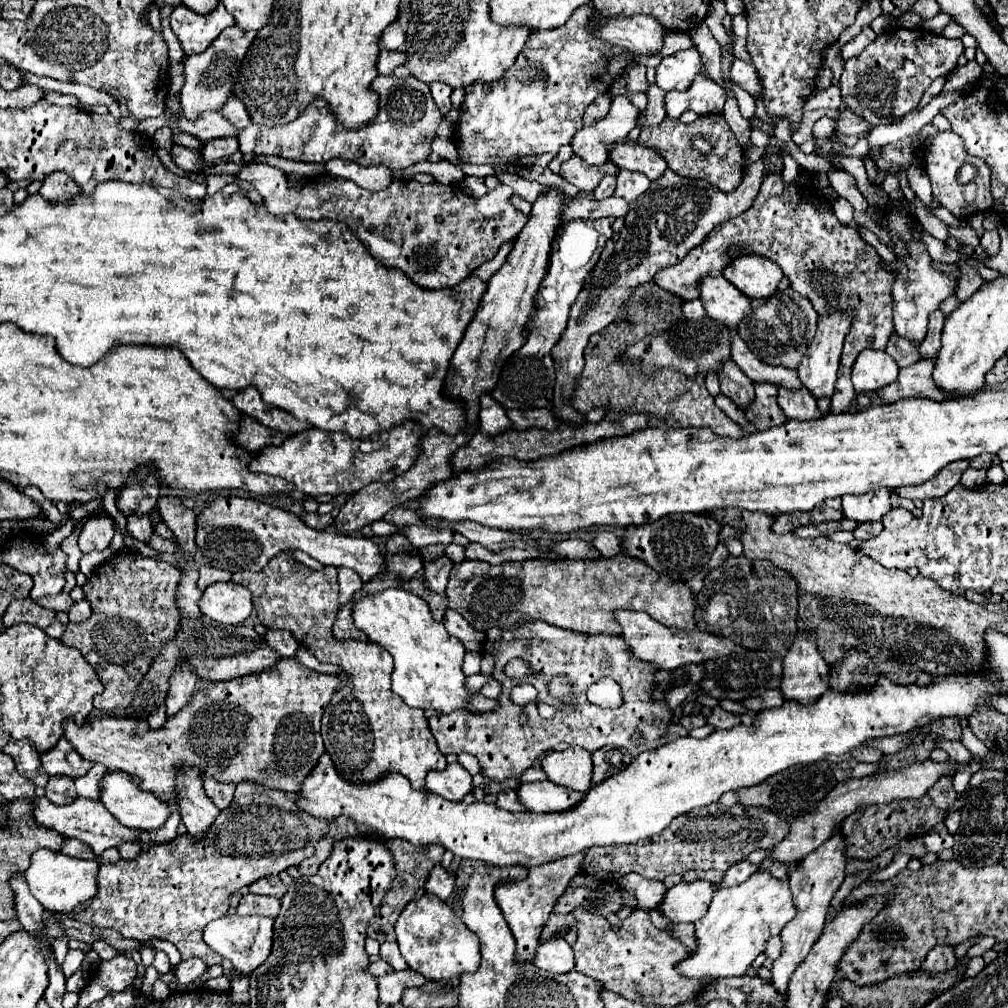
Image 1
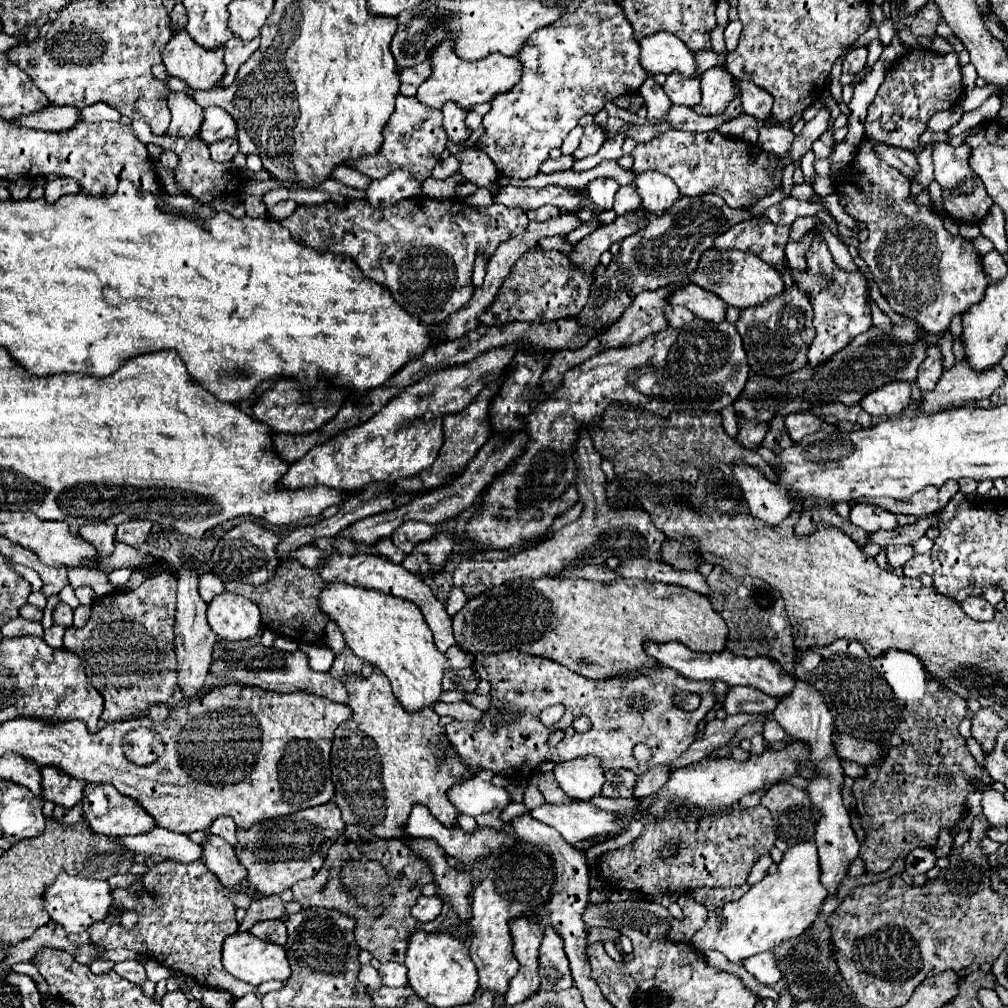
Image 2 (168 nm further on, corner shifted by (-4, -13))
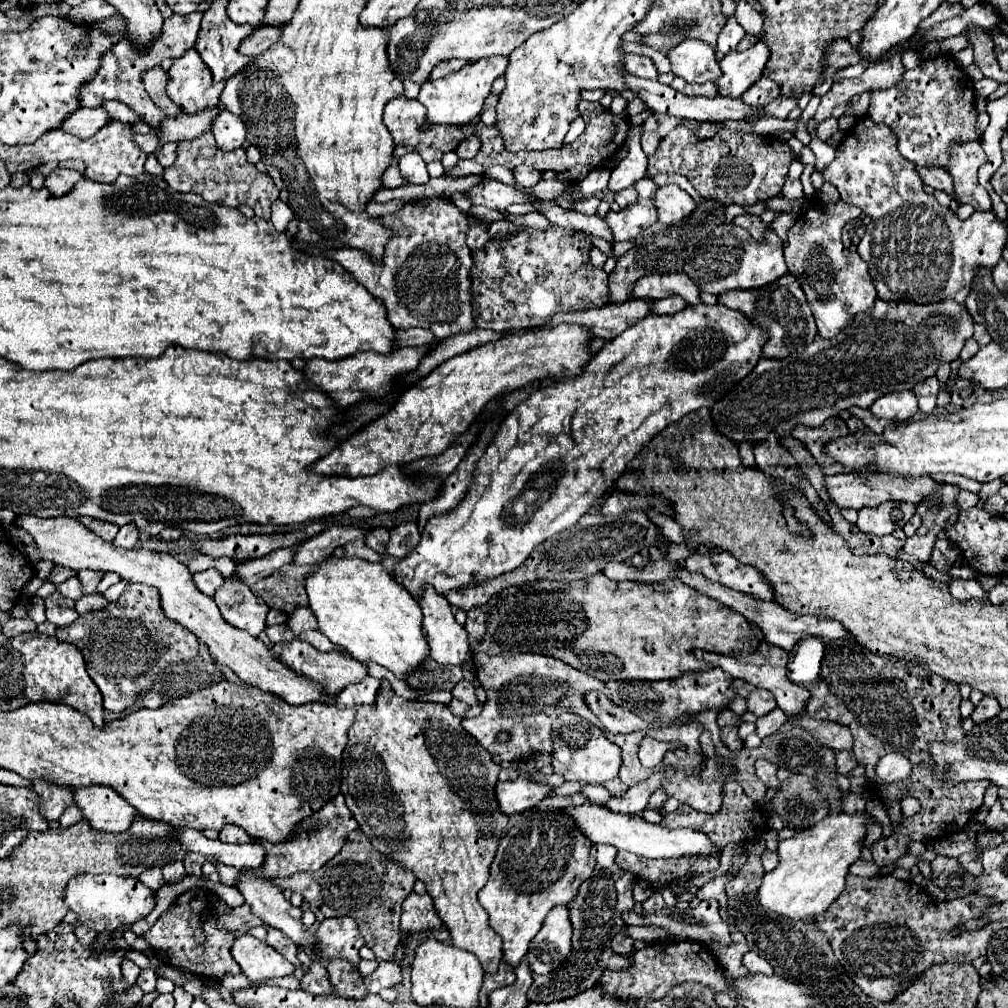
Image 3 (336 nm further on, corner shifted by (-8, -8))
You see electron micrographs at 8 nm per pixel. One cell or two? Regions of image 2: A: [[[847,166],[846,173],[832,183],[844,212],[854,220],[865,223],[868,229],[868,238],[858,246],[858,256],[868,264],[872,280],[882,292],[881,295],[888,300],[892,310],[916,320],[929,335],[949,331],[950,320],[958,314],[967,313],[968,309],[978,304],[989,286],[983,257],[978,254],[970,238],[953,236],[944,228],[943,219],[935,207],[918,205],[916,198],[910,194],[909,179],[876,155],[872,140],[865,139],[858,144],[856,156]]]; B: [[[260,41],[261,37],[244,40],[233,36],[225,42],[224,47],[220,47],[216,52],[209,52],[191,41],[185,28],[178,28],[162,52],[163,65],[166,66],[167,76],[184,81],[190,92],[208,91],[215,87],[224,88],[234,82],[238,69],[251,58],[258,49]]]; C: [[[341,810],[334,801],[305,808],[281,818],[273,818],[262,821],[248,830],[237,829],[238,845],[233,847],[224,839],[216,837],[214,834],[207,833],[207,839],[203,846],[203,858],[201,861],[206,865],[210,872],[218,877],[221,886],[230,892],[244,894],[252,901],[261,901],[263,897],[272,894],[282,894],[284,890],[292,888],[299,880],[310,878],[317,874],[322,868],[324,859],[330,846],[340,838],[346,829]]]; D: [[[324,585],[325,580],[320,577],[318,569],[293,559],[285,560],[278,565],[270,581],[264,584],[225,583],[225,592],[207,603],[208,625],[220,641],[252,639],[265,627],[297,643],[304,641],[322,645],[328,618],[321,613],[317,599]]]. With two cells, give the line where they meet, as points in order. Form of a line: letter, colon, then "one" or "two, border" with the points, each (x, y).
A: one
B: two, border (223, 47), (222, 61), (225, 65), (225, 74), (218, 82), (219, 86)
C: two, border (235, 847), (235, 855), (246, 871), (246, 880), (265, 895)
D: two, border (225, 591), (237, 593), (249, 599), (260, 612), (260, 624), (262, 626)

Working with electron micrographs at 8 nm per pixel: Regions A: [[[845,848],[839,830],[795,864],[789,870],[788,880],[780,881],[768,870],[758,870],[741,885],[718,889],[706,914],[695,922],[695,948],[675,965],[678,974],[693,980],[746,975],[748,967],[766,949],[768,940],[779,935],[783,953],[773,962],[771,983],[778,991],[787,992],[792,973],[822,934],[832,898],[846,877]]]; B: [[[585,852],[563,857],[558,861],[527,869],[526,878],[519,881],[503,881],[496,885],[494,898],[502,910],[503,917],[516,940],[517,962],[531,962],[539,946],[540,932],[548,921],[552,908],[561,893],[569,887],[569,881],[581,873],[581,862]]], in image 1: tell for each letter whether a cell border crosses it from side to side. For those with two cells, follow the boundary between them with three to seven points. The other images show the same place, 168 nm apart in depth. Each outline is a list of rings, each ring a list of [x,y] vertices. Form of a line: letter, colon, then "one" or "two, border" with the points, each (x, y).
A: two, border (788, 879), (788, 887), (796, 912), (779, 931), (779, 934)
B: one

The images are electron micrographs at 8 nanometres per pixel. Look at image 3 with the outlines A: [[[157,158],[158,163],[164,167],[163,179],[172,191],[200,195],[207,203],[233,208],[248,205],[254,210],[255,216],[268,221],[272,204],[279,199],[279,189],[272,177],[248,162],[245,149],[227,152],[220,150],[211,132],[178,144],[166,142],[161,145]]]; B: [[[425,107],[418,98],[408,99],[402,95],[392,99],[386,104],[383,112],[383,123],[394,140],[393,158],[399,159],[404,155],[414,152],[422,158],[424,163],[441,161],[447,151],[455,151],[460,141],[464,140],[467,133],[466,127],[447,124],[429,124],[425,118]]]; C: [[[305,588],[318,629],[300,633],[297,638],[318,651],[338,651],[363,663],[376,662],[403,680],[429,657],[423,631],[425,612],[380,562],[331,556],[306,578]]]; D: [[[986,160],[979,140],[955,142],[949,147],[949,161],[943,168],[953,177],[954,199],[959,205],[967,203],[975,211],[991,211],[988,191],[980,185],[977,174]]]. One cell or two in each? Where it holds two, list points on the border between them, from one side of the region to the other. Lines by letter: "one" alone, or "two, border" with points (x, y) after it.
A: two, border (177, 144), (175, 159), (169, 166), (164, 168)
B: one
C: two, border (316, 630), (319, 630), (333, 643), (339, 644), (352, 657)
D: one

